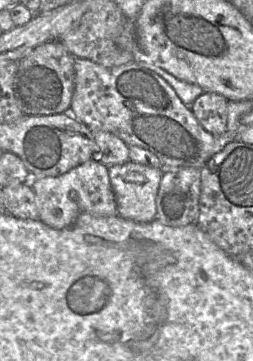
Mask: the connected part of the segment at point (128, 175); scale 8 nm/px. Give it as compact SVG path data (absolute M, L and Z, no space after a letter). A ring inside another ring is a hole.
M132 161L108 166L118 215L137 223L149 223L156 219L156 196L163 173L163 168Z

